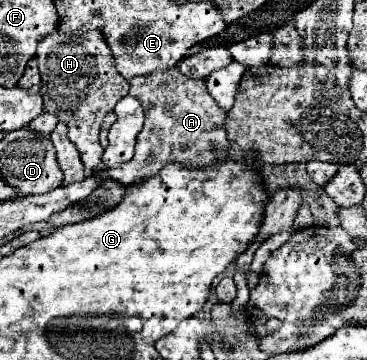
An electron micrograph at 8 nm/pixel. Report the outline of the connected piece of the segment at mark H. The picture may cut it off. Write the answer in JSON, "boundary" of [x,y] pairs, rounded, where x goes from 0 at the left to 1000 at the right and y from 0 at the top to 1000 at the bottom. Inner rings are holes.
{"boundary":[[[278,81],[240,92],[147,86],[104,119],[98,169],[114,208],[109,264],[120,275],[120,308],[153,319],[185,353],[185,386],[213,408],[240,481],[262,464],[283,464],[278,403],[267,392],[272,347],[283,319],[305,308],[311,281],[349,264],[354,231],[316,197],[316,164]]]}

